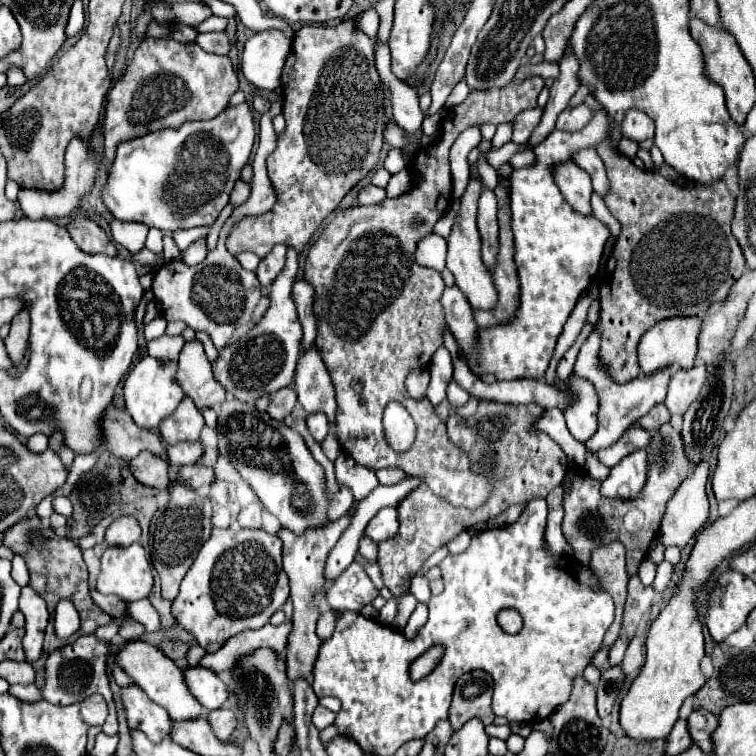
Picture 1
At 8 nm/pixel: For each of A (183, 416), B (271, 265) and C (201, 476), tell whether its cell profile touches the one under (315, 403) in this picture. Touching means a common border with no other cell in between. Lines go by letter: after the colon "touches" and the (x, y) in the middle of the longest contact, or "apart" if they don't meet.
A: apart
B: apart
C: apart

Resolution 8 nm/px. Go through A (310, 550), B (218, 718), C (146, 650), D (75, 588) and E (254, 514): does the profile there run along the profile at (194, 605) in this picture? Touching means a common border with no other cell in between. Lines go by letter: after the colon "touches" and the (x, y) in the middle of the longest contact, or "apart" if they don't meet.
A: touches (282, 565)
B: apart
C: apart
D: apart
E: touches (250, 528)

